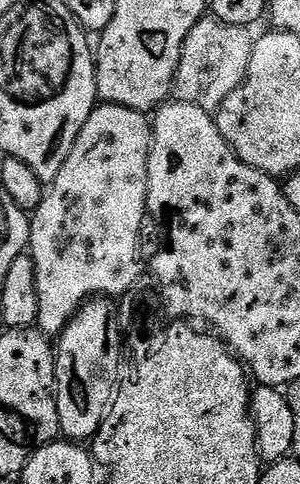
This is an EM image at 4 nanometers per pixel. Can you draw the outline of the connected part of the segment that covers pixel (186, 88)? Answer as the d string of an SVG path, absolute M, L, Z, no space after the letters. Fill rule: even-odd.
M212 17L200 19L183 45L179 69L173 78L172 98L178 103L190 103L204 111L216 113L223 101L227 101L227 97L235 93L238 85L245 80L255 42L254 36L249 34L248 27L227 25Z

